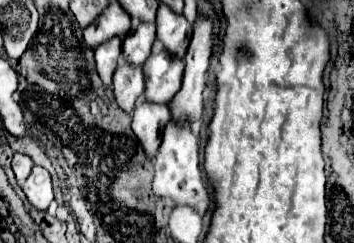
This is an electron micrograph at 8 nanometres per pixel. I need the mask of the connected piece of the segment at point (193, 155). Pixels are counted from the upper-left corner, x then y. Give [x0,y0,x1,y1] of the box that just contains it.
[153,118,211,214]

